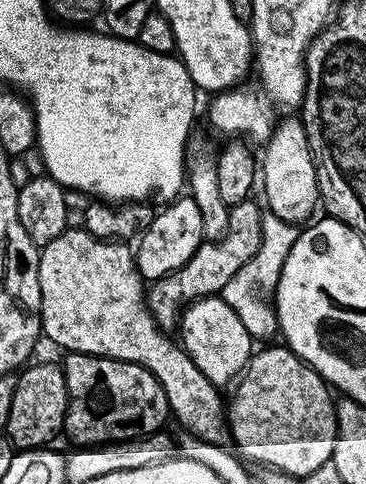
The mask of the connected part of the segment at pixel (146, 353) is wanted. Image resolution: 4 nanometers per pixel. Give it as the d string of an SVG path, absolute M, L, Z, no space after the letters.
M66 229L39 251L39 293L41 294L41 330L44 338L58 343L69 353L79 355L102 355L105 359L118 359L124 363L138 363L146 367L160 381L163 393L169 402L169 414L182 428L182 432L208 443L230 442L227 426L227 403L214 383L199 373L199 365L191 361L180 342L168 339L166 332L158 327L149 312L147 291L141 274L137 272L137 261L125 243L108 243L96 239L91 232Z

